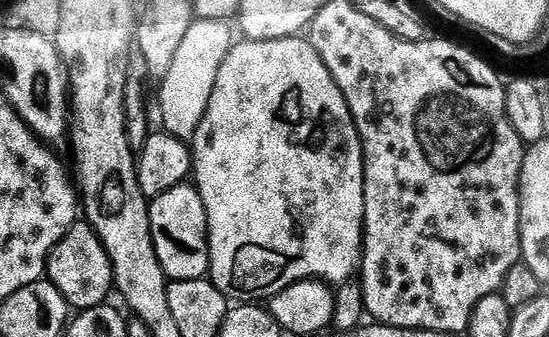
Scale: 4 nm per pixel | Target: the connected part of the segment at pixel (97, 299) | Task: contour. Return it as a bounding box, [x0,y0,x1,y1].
[46,221,115,311]

